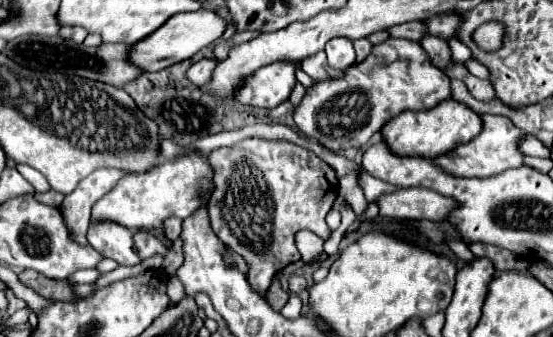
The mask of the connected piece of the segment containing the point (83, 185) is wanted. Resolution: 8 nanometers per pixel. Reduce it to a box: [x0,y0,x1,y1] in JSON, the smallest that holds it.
[61,168,129,244]

